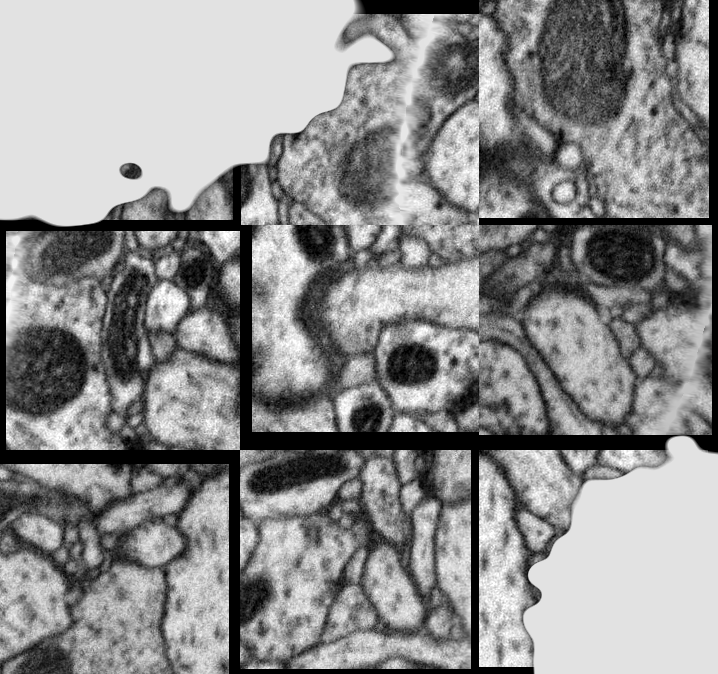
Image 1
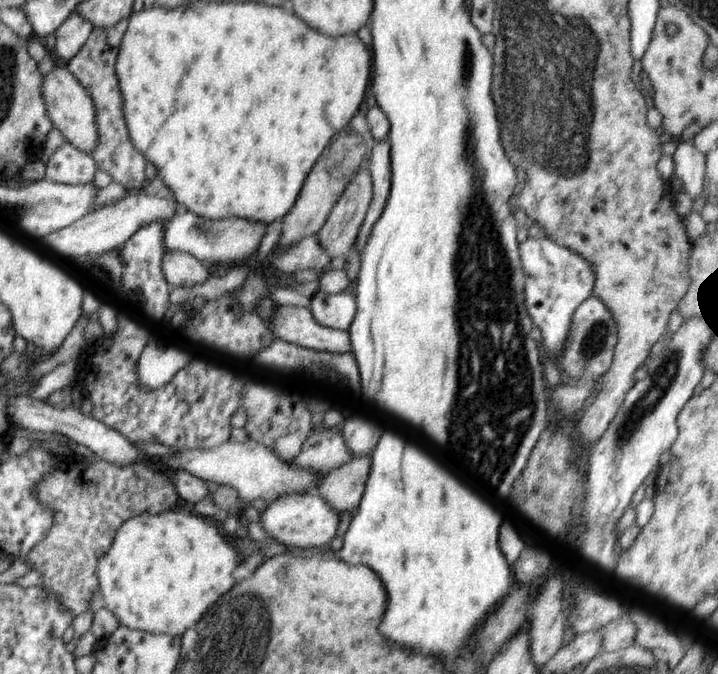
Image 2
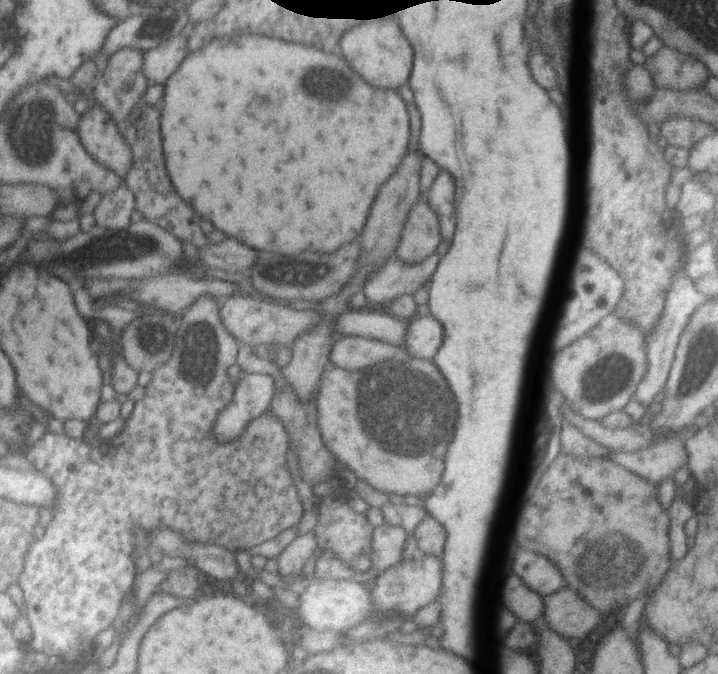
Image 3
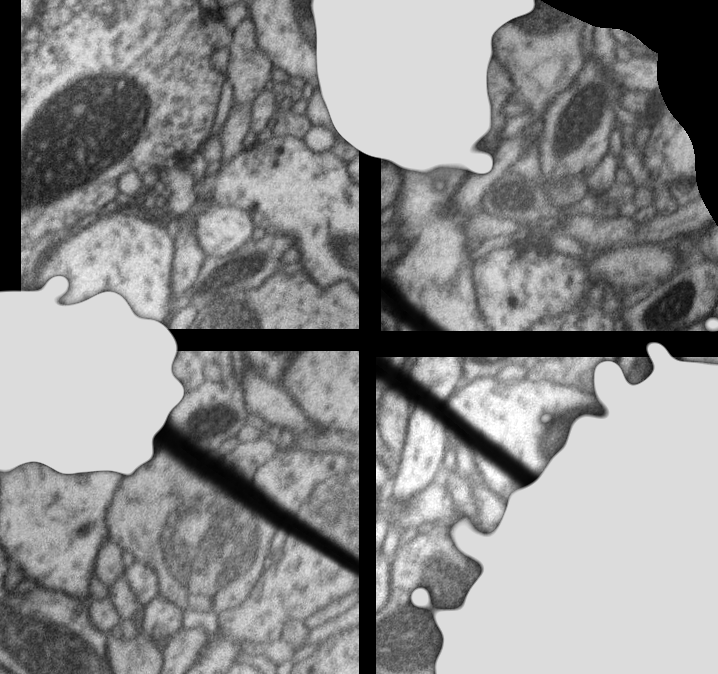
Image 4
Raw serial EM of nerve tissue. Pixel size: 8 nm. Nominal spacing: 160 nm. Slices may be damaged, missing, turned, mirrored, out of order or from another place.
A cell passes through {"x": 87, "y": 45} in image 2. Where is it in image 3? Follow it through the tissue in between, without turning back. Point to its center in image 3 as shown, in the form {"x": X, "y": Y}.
{"x": 154, "y": 196}

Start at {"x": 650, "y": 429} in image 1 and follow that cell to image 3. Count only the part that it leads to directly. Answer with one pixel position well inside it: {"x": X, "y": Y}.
{"x": 253, "y": 395}

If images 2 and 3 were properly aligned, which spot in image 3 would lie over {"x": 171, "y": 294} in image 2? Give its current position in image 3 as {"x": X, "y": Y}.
{"x": 238, "y": 333}

